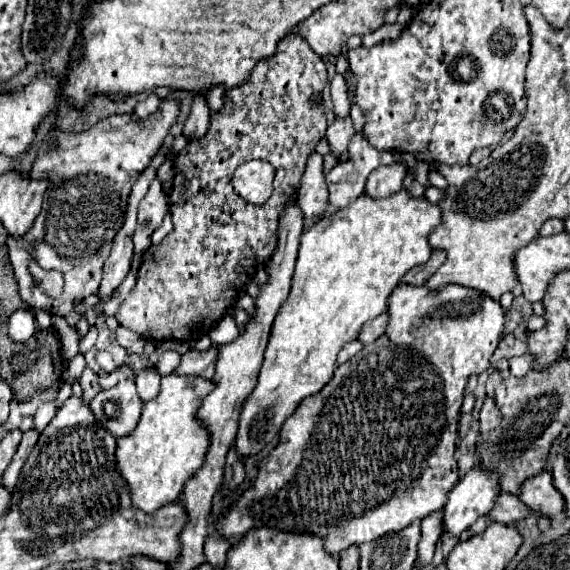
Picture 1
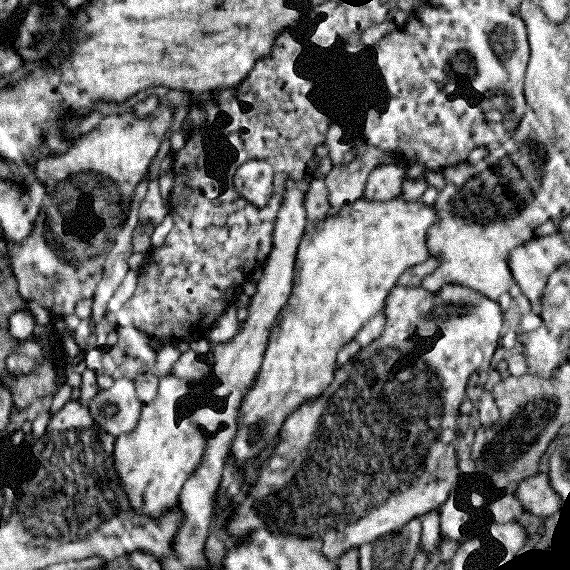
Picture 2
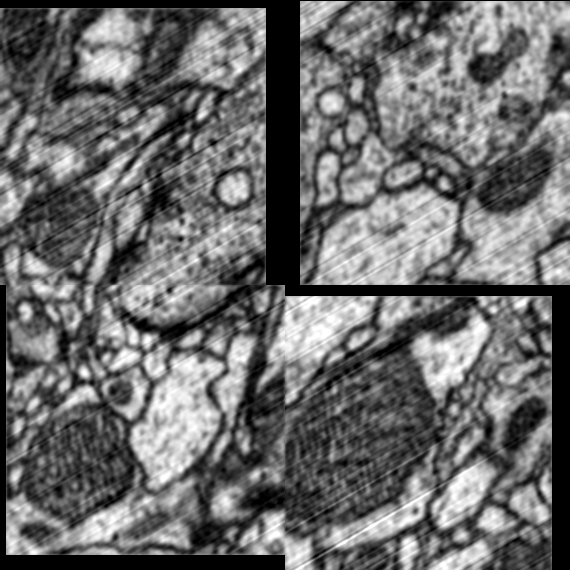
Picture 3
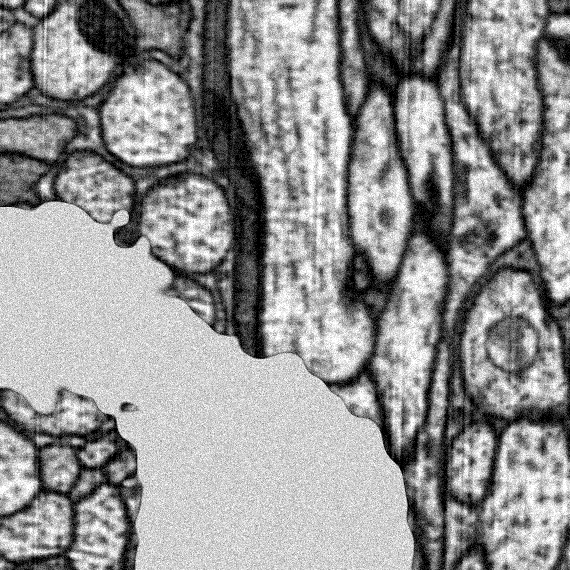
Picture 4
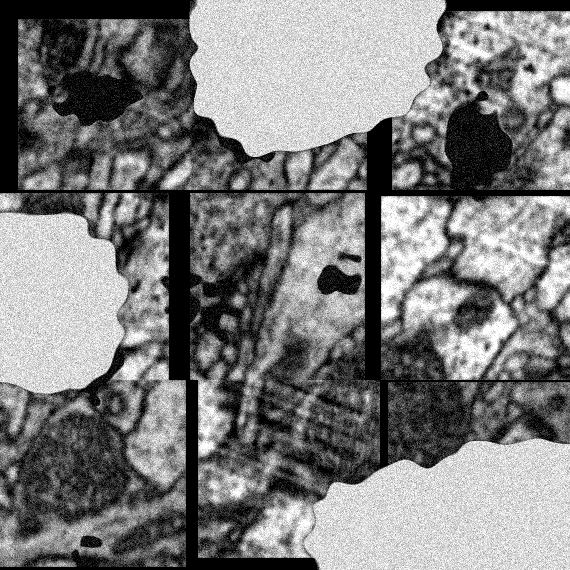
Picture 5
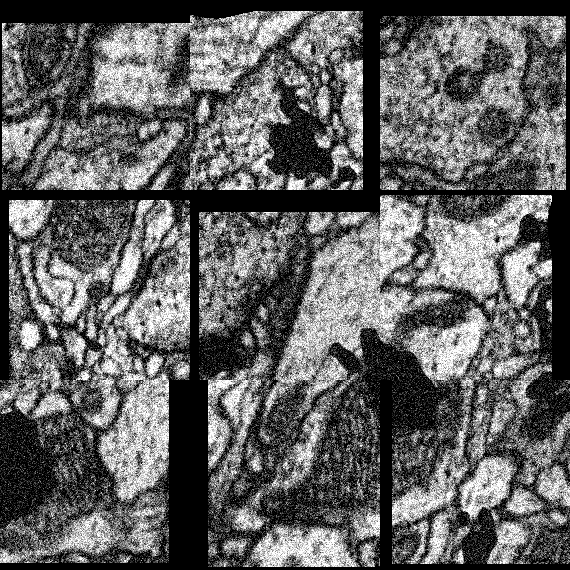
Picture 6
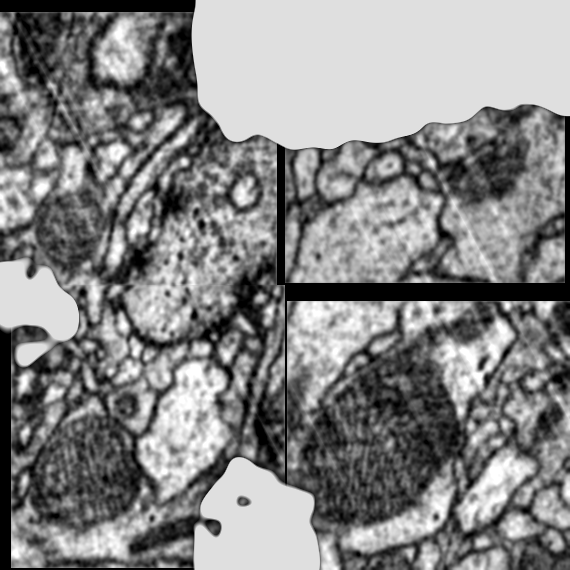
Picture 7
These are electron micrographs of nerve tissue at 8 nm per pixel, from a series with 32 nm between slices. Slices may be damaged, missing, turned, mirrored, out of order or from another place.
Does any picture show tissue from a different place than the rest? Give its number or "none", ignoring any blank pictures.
4

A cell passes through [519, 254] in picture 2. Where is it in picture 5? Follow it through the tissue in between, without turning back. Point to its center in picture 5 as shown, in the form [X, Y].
[568, 264]

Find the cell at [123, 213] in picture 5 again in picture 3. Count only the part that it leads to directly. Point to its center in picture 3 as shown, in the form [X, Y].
[129, 219]

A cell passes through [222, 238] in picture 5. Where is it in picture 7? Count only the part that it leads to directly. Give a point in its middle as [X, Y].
[208, 253]

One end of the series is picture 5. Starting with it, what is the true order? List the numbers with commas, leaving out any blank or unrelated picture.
5, 7, 3, 6, 1, 2

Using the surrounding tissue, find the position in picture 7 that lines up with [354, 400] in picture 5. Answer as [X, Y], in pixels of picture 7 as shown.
[349, 429]

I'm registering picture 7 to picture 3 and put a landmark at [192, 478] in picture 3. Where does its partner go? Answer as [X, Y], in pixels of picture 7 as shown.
[196, 491]

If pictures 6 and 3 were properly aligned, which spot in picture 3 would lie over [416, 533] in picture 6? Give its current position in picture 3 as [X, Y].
[385, 550]

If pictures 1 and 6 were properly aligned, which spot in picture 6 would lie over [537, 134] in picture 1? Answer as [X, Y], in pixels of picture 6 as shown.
[532, 149]

